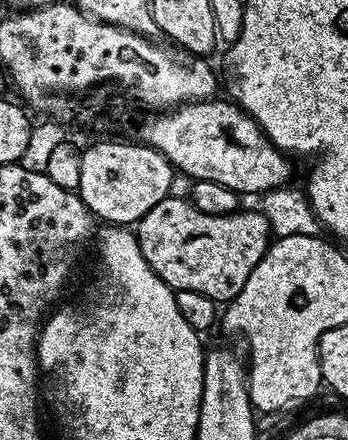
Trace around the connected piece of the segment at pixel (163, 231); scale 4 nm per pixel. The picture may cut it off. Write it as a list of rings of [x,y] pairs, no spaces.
[[[171,197],[154,204],[154,208],[135,223],[134,233],[142,248],[142,256],[146,256],[146,264],[154,268],[166,285],[175,291],[202,292],[202,296],[210,296],[217,304],[227,304],[238,296],[238,292],[242,292],[242,284],[246,284],[250,272],[254,272],[258,260],[262,260],[270,245],[267,216],[259,209],[241,208],[230,214],[207,214],[191,201]]]

